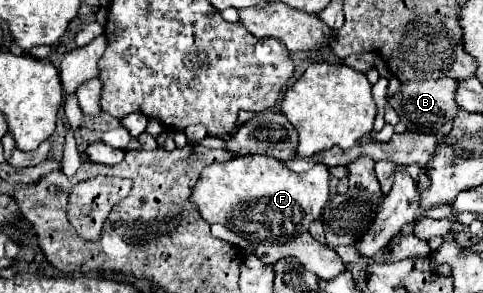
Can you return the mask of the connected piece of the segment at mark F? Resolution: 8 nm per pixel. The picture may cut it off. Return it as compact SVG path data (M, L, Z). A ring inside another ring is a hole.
M249 154L207 166L193 188L191 202L197 204L209 224L219 222L251 242L287 244L309 232L309 226L319 220L329 200L329 178L325 164L315 164L307 174L297 174L275 158Z

